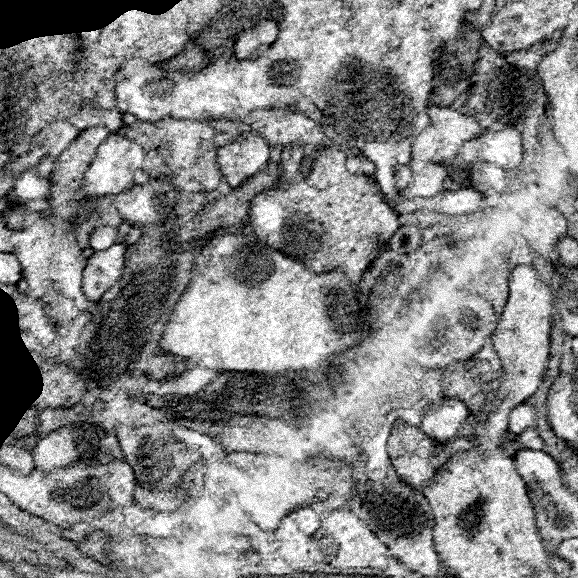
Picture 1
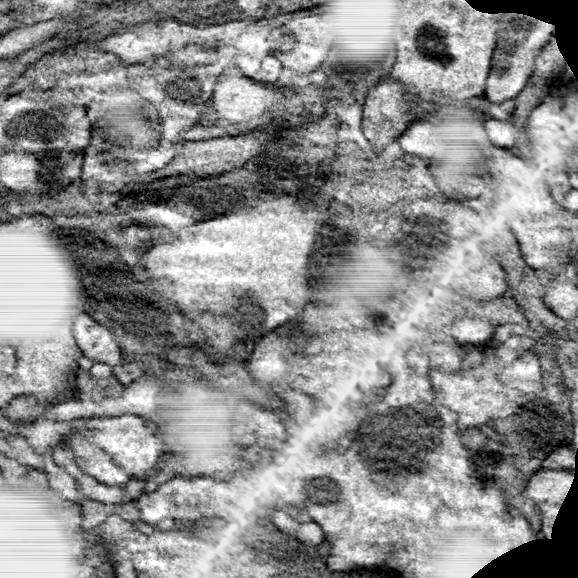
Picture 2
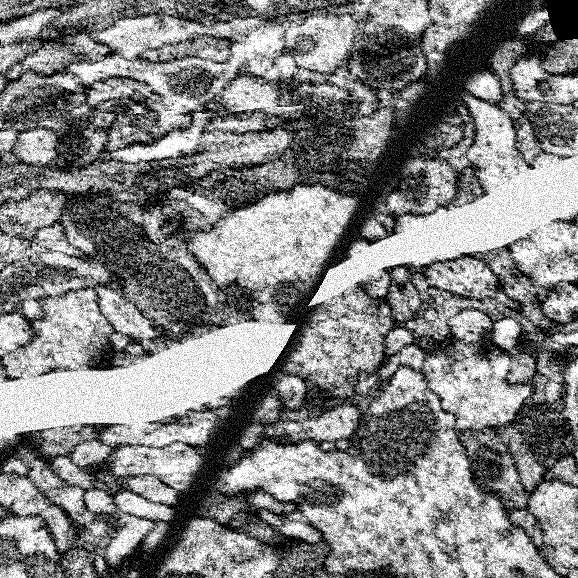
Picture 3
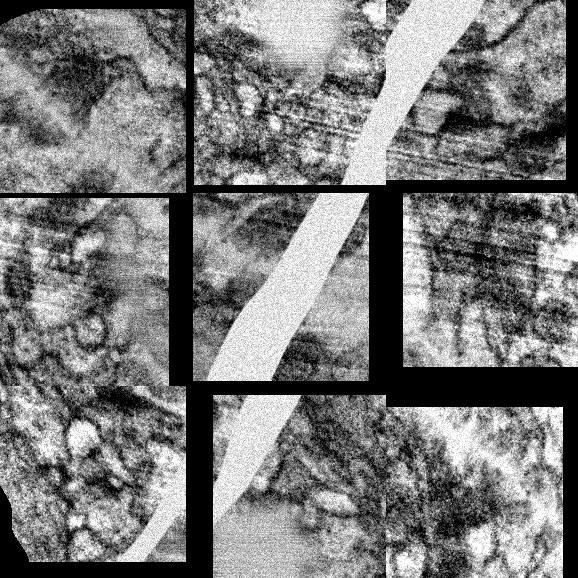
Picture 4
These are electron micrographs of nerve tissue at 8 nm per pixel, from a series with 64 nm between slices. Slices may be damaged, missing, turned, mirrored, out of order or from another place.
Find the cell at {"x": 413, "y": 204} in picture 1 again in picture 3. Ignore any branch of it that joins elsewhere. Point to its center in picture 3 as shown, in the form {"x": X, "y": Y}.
{"x": 467, "y": 327}

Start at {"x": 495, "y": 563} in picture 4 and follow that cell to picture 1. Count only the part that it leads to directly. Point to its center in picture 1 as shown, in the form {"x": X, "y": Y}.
{"x": 14, "y": 456}

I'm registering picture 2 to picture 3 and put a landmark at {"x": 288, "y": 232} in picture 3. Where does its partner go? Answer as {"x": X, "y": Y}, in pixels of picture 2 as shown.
{"x": 254, "y": 241}

